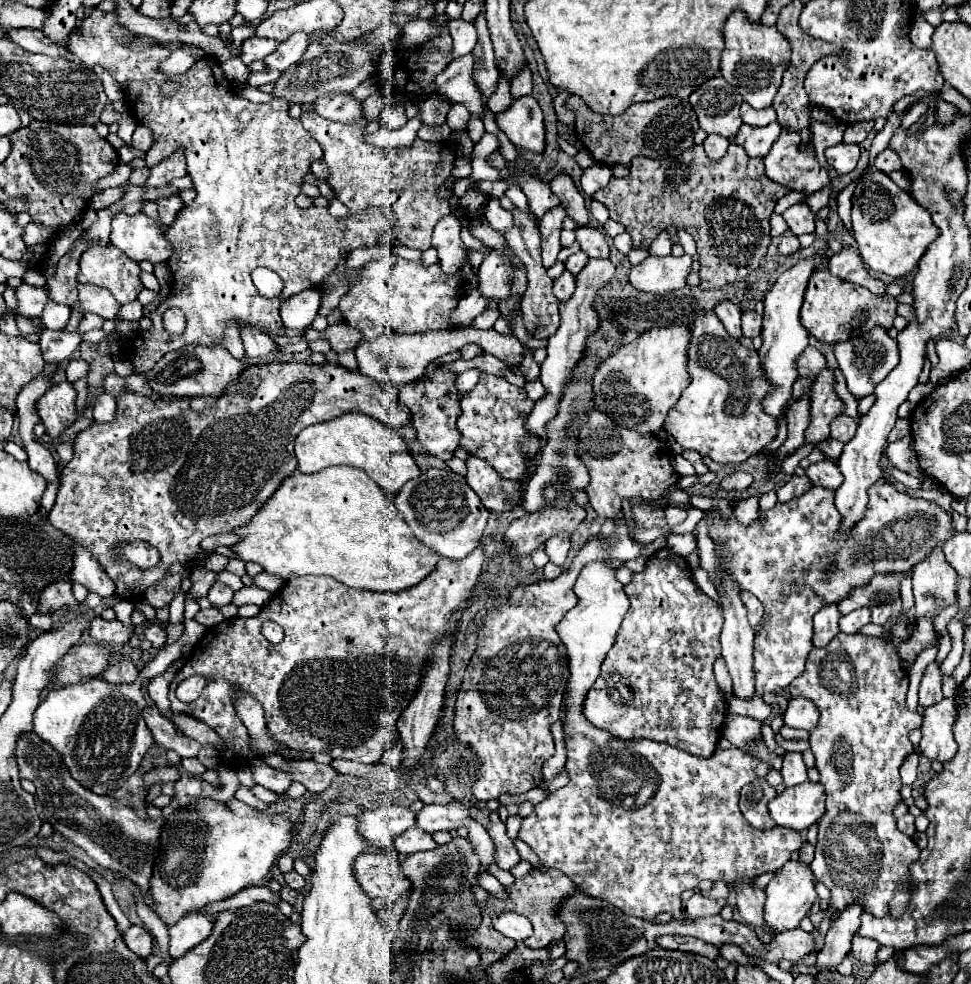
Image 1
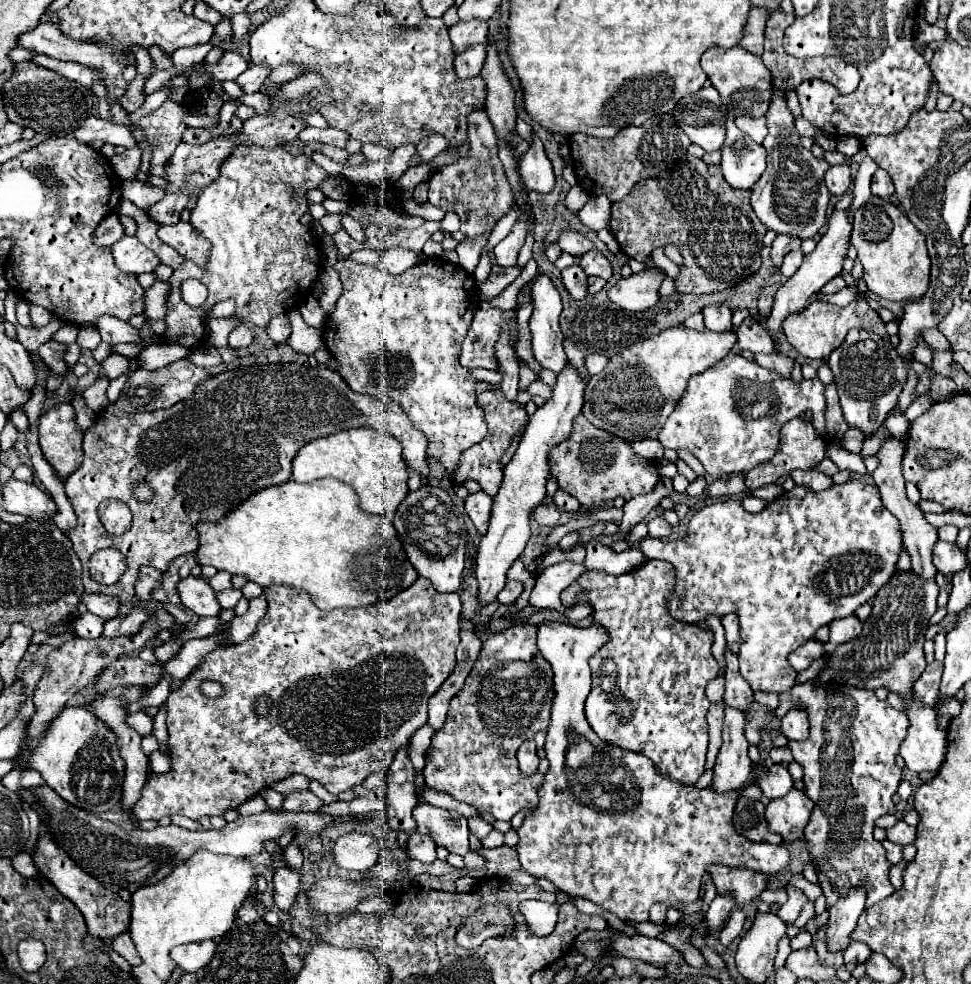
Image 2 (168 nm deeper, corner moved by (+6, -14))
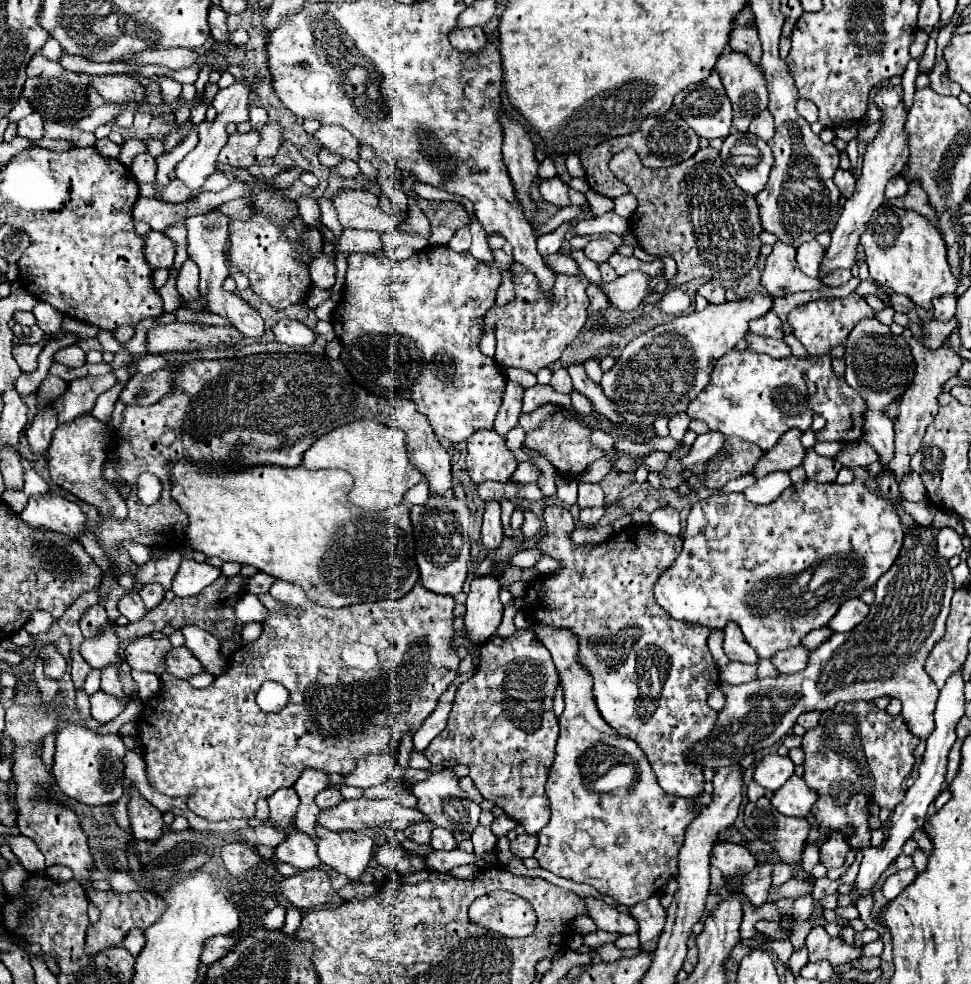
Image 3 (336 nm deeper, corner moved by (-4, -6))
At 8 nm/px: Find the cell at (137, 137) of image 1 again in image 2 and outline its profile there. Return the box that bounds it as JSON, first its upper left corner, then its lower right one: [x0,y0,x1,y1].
[110,146,142,180]

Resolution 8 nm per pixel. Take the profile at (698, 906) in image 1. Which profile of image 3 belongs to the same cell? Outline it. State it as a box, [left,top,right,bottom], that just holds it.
[744,862,772,906]

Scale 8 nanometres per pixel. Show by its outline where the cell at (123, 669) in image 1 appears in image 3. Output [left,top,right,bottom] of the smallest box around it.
[128,786,164,844]

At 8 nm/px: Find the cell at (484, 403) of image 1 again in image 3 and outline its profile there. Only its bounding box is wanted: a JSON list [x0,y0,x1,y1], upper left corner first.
[466,429,518,484]

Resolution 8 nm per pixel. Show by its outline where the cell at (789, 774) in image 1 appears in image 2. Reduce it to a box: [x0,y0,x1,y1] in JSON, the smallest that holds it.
[758,764,794,798]

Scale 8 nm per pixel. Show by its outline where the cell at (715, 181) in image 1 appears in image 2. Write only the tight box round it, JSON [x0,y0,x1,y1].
[608,154,766,294]

